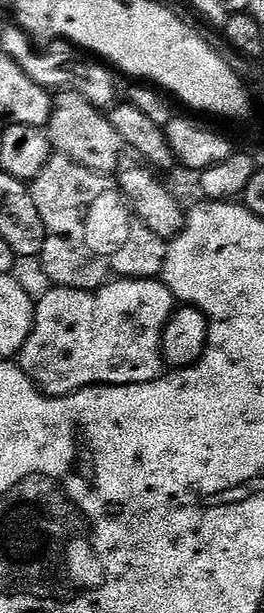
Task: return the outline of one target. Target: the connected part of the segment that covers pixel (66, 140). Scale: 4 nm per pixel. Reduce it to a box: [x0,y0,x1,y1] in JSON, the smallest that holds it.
[48,92,127,175]

